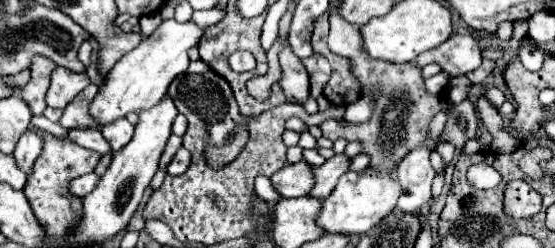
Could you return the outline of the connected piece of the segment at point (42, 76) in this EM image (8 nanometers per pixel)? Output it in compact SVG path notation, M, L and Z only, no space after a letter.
M33 60L33 70L31 70L31 82L21 90L23 100L31 108L33 114L43 114L45 110L45 94L49 90L49 76L55 70L55 64L51 60Z

